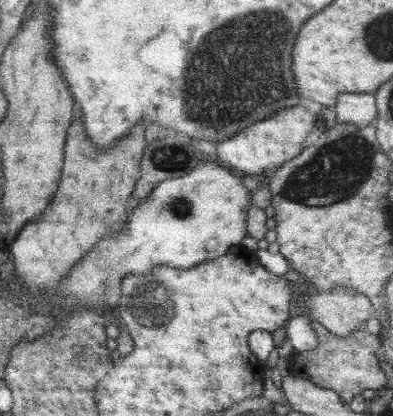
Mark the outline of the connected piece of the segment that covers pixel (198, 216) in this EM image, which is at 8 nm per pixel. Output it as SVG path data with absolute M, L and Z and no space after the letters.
M202 159L184 176L168 179L158 183L150 196L133 202L129 208L129 220L121 230L113 230L107 238L103 238L95 248L87 252L80 264L66 276L57 293L67 304L92 305L94 302L106 302L108 280L120 280L124 276L147 273L158 265L168 265L179 269L189 269L197 264L214 260L235 244L240 244L247 236L247 210L251 207L251 191L242 183L241 175L234 176L228 169L218 165L216 159Z

